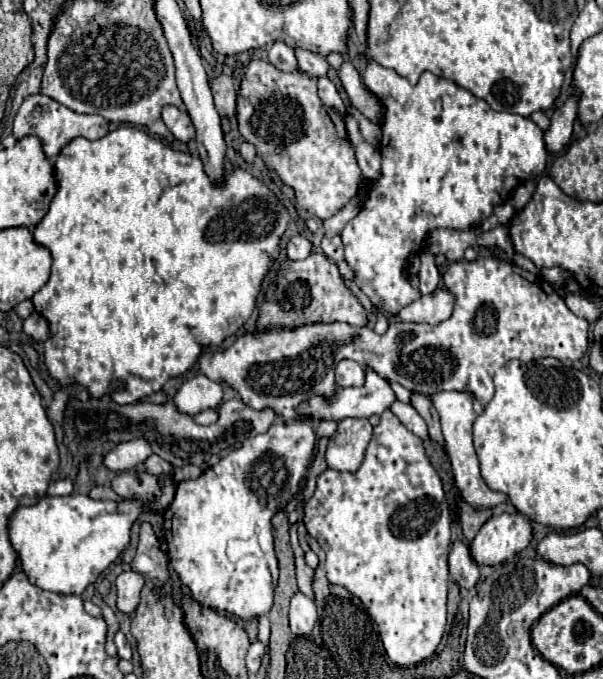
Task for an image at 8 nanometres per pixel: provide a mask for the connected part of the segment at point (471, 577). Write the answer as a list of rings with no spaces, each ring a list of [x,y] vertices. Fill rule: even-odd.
[[[462,542],[452,544],[448,564],[450,564],[450,576],[458,586],[462,586],[466,590],[476,586],[476,582],[480,578],[480,568],[474,564],[466,544],[462,544]]]

